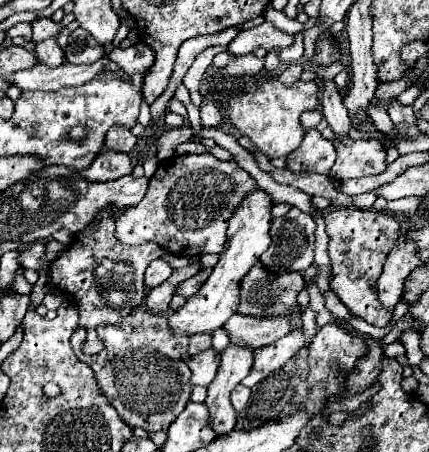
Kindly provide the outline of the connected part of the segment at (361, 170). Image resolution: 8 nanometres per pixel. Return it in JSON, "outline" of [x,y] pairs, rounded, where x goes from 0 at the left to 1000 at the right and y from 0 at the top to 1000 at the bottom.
{"outline":[[[804,308],[781,312],[786,356],[767,378],[776,396],[814,396],[814,392],[851,392],[851,387],[883,387],[902,374],[902,334],[888,312],[860,308]]]}

